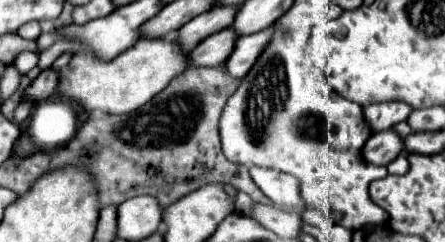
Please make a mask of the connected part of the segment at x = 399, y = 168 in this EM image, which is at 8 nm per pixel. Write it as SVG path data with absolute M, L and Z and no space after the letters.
M406 152L398 154L398 156L396 156L396 160L392 160L386 168L388 168L388 172L390 172L390 174L396 174L396 176L406 174L406 172L410 170L410 162L408 162L408 158L406 158Z

